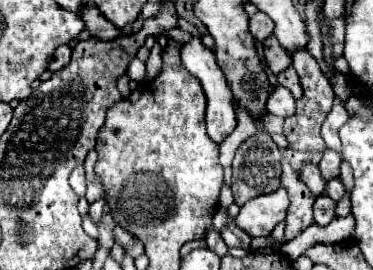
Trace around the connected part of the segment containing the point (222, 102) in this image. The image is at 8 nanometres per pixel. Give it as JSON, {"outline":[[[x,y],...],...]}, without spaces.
{"outline":[[[193,35],[189,41],[181,43],[181,63],[195,79],[199,79],[199,83],[205,91],[205,97],[207,97],[207,117],[205,117],[207,133],[215,143],[221,143],[235,129],[237,119],[235,119],[235,105],[233,105],[231,89],[227,87],[227,81],[225,81],[219,65],[215,63],[215,55],[211,49],[203,47],[199,35]]]}

